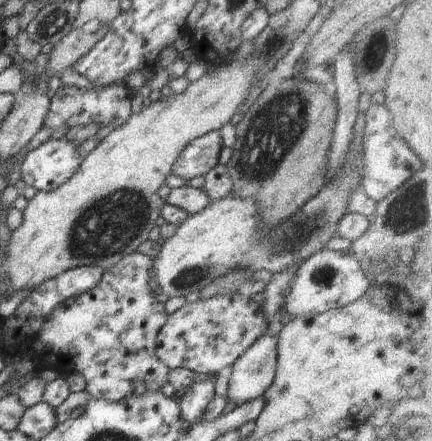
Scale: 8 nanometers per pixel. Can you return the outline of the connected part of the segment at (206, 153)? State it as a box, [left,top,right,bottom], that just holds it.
[172,131,223,184]

